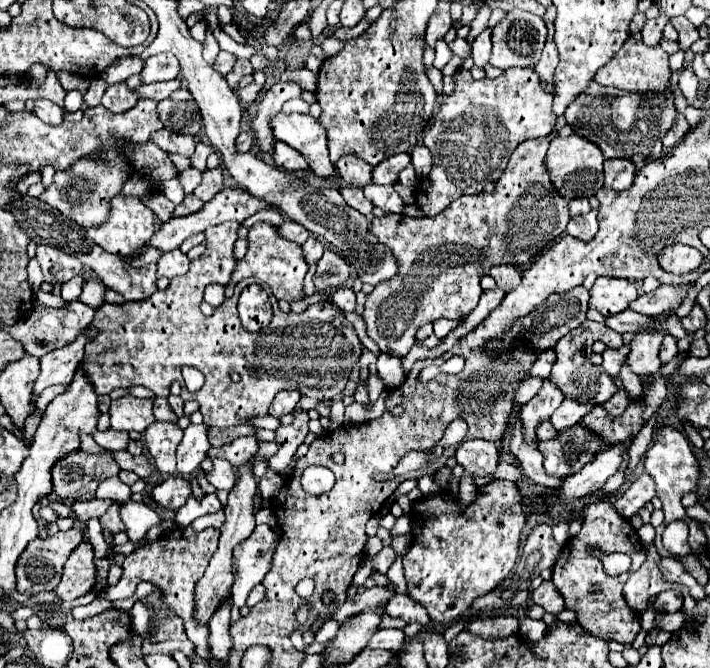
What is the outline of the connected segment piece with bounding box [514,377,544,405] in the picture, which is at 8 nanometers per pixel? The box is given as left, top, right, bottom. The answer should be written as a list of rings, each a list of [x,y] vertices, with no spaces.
[[[528,377],[526,383],[520,389],[516,389],[516,401],[514,401],[514,405],[524,405],[528,399],[532,399],[540,391],[542,383],[544,383],[544,379]]]

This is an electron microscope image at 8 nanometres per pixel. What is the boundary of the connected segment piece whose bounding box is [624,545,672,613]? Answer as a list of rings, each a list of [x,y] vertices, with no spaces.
[[[650,545],[646,547],[646,563],[630,575],[630,579],[624,585],[624,599],[628,603],[628,607],[636,609],[638,613],[646,611],[650,605],[650,597],[658,595],[666,589],[672,589],[672,583],[664,581],[664,577],[660,575],[658,567],[656,567],[656,559],[660,559],[660,555],[656,553],[656,547]]]

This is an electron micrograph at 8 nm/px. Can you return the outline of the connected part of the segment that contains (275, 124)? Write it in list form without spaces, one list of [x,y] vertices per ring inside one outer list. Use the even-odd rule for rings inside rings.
[[[280,111],[276,119],[272,119],[272,129],[278,141],[288,143],[302,153],[318,177],[334,175],[334,167],[328,159],[326,127],[320,125],[320,121],[316,121],[312,115],[286,115]]]

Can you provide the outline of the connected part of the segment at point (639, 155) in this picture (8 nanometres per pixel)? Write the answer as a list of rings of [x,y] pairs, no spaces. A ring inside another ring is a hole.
[[[596,81],[588,85],[588,91],[580,93],[566,109],[566,121],[574,125],[574,133],[584,135],[598,143],[604,155],[632,155],[638,167],[648,159],[658,159],[662,153],[662,137],[674,125],[678,111],[674,107],[672,85],[664,93],[634,93],[616,87],[602,87]]]

